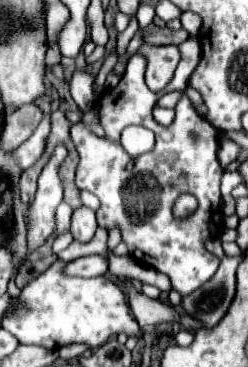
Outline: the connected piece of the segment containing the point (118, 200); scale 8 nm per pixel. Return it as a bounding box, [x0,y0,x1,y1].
[72,38,222,296]

